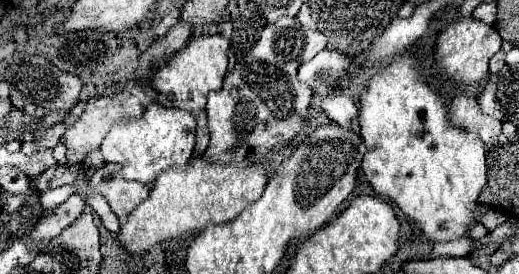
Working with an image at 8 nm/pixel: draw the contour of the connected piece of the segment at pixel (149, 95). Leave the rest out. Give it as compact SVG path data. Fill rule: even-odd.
M132 83L132 87L128 87L128 89L126 89L124 93L120 93L120 95L98 97L98 99L94 99L94 101L88 101L86 111L82 113L82 117L80 117L72 127L66 129L64 141L66 141L66 149L68 149L68 151L66 151L68 163L70 163L70 165L82 163L84 157L86 157L90 151L94 151L94 149L100 147L100 141L102 141L104 135L110 131L110 127L112 127L112 123L114 123L116 119L122 119L122 121L124 121L124 117L126 117L126 119L130 121L130 119L140 117L140 115L146 111L146 107L156 101L156 97L158 97L156 89L146 87L146 85L136 85L136 83Z

